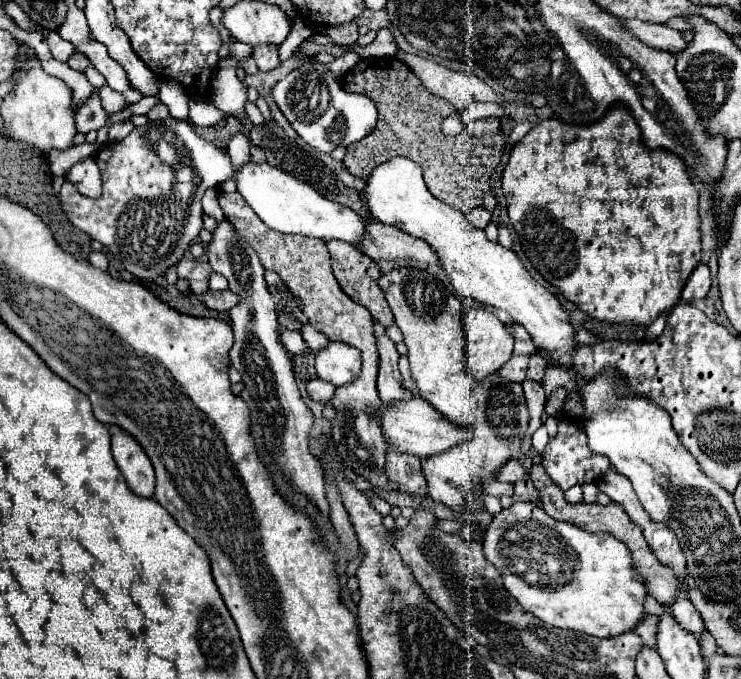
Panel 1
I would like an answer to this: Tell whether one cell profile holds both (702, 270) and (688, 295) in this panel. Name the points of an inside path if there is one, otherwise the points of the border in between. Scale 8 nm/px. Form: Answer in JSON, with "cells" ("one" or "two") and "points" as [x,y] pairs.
{"cells":"one","points":[[688,293]]}

